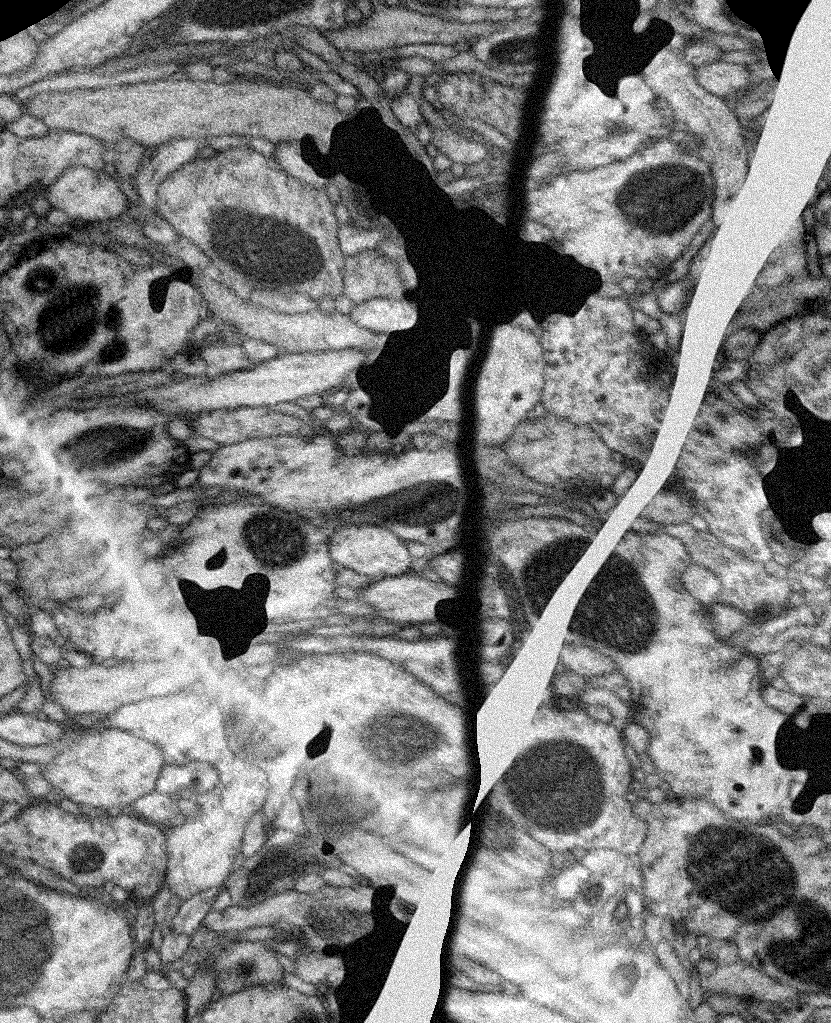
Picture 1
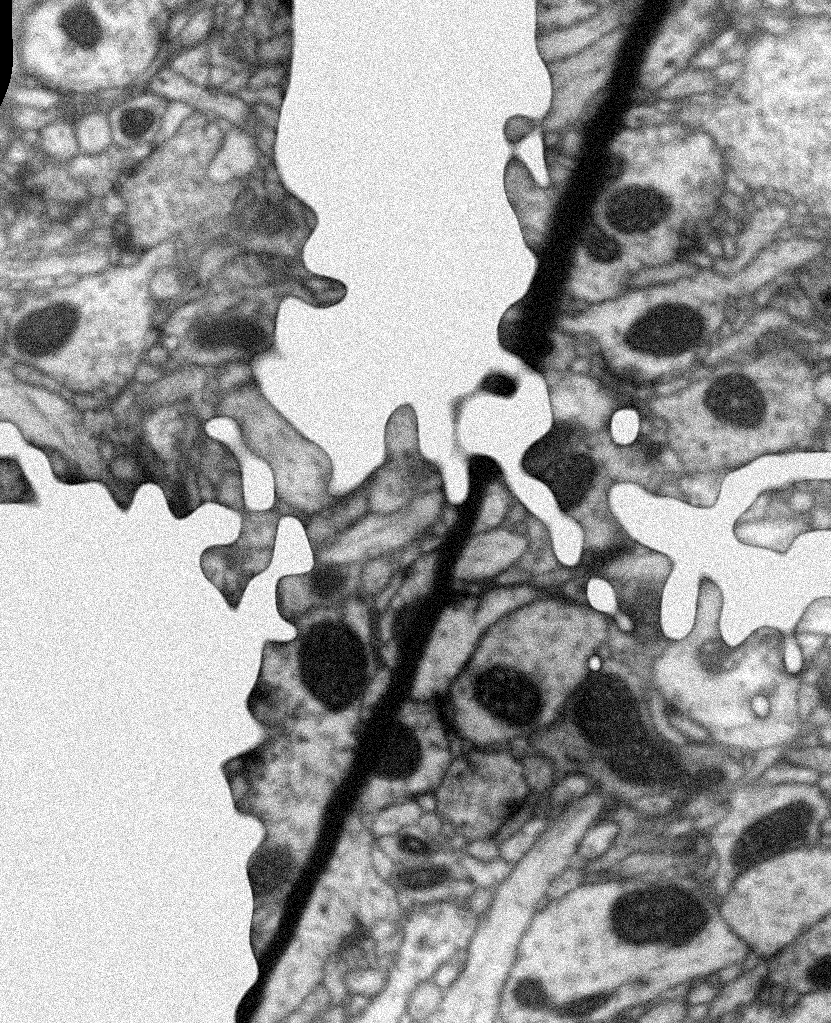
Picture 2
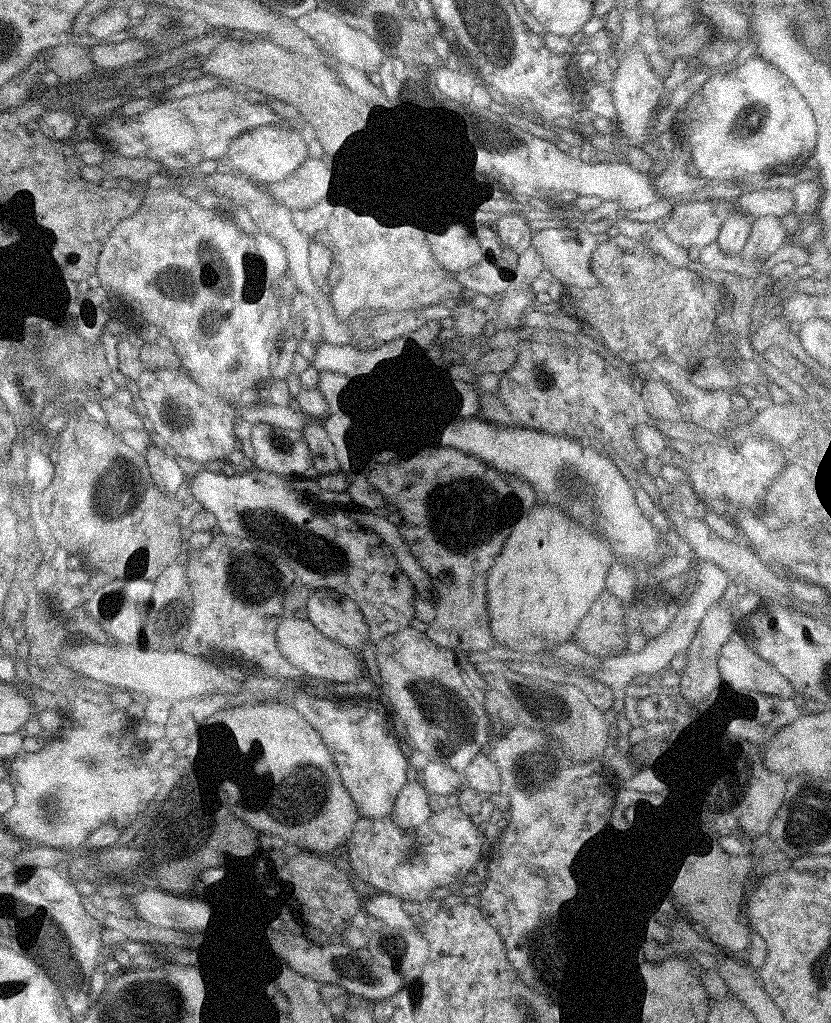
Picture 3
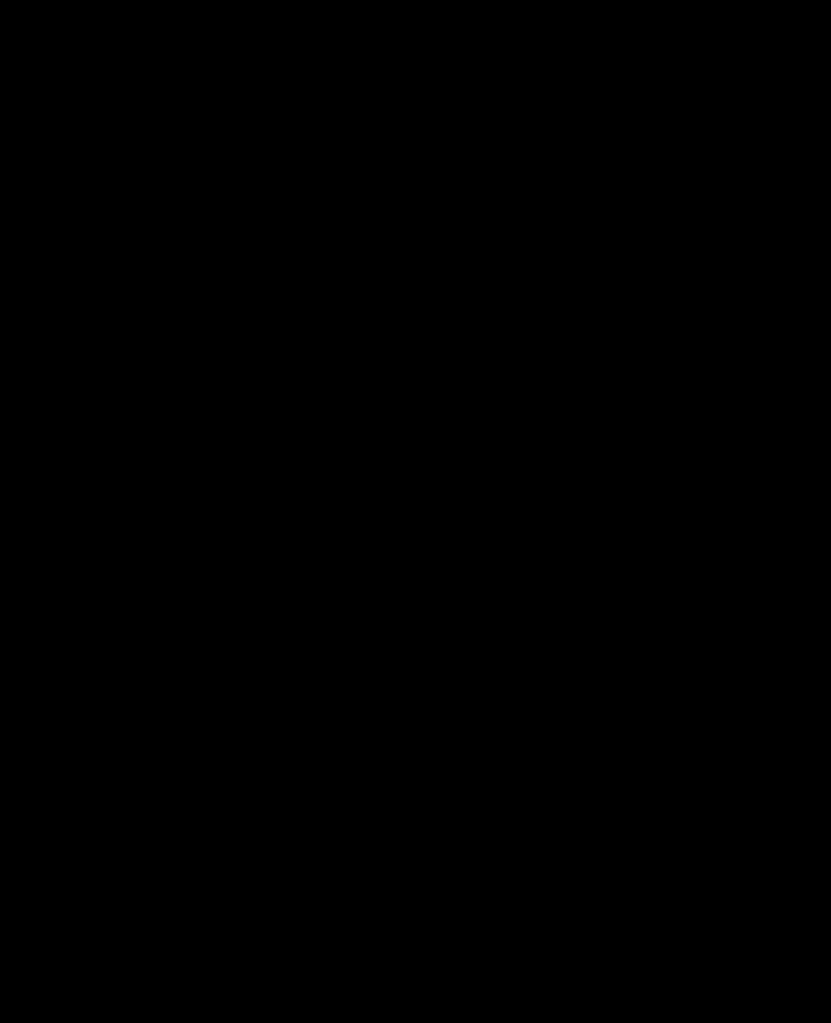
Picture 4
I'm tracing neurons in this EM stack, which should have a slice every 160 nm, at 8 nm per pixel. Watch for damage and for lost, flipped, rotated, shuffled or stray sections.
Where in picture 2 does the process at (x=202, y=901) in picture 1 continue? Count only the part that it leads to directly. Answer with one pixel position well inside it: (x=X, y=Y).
(x=829, y=761)

